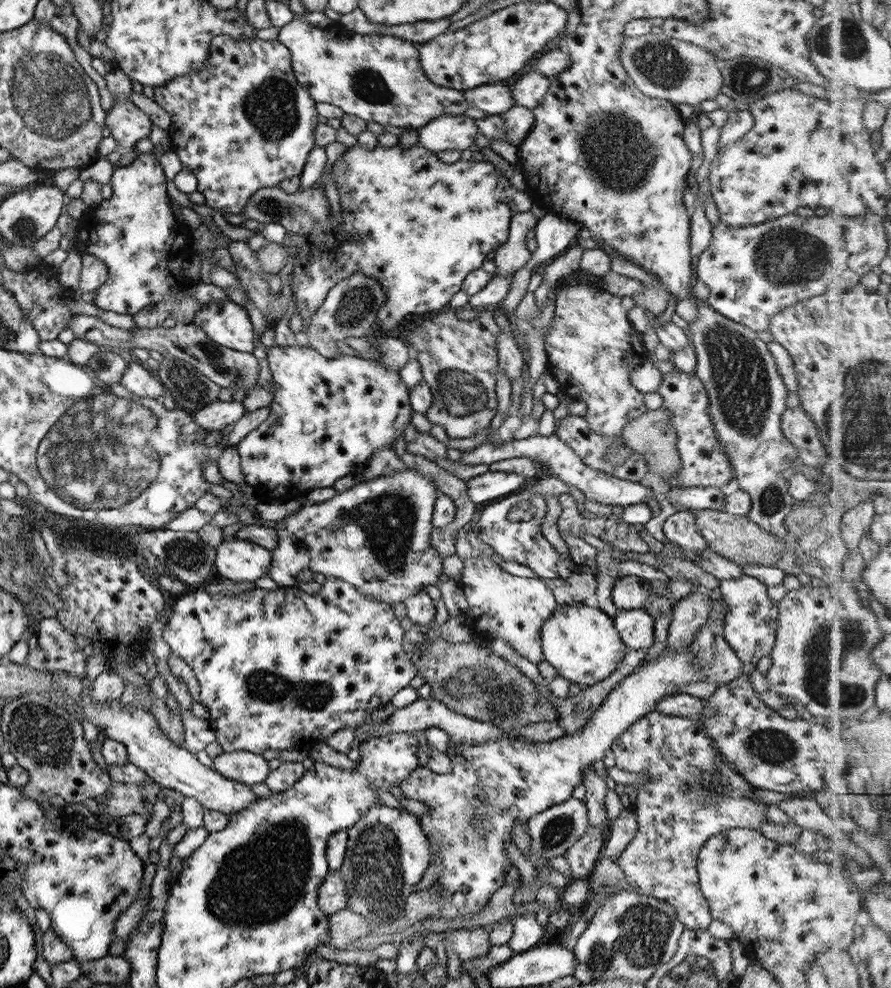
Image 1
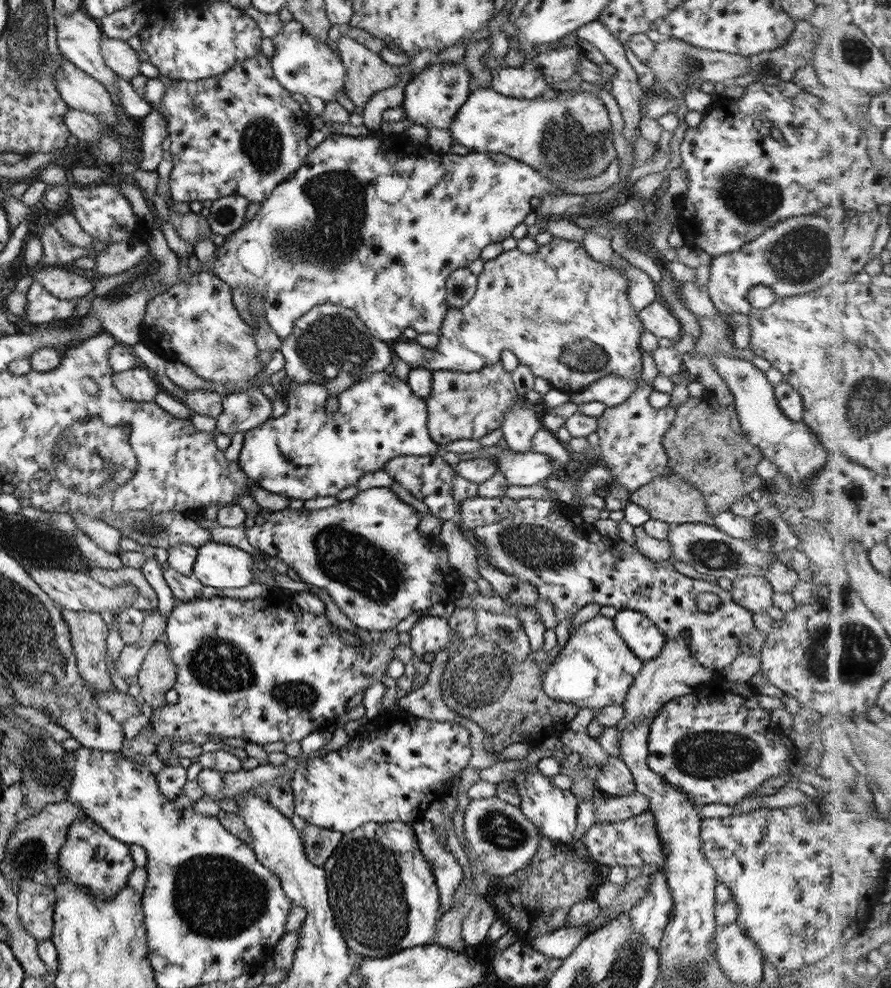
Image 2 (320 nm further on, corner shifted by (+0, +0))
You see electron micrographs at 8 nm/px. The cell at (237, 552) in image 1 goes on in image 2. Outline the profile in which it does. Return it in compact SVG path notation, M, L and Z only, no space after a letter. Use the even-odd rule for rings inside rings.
M211 540L196 547L191 575L211 588L241 588L252 582L254 569L249 553Z

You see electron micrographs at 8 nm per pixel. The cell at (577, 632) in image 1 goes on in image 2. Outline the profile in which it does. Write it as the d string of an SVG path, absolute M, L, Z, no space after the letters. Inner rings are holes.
M596 615L581 623L560 649L542 677L543 693L553 701L571 703L597 711L605 706L621 705L625 694L641 669L642 661L619 638L612 619Z

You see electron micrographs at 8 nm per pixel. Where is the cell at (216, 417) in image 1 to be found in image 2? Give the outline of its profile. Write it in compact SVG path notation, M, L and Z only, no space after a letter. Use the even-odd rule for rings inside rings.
M245 390L241 393L228 394L222 397L221 412L215 418L214 431L219 434L225 434L228 437L235 432L249 431L271 417L271 403L260 390Z

